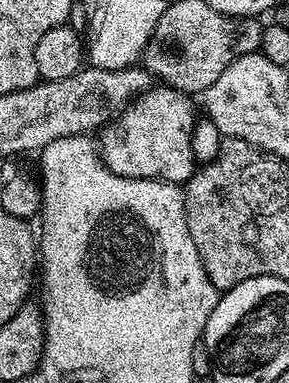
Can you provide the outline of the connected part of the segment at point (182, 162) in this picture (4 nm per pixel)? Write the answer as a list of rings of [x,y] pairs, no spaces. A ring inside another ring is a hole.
[[[151,87],[135,97],[119,116],[100,130],[100,156],[104,164],[121,177],[157,179],[177,186],[189,181],[196,168],[192,151],[194,101],[191,94],[169,87]]]

